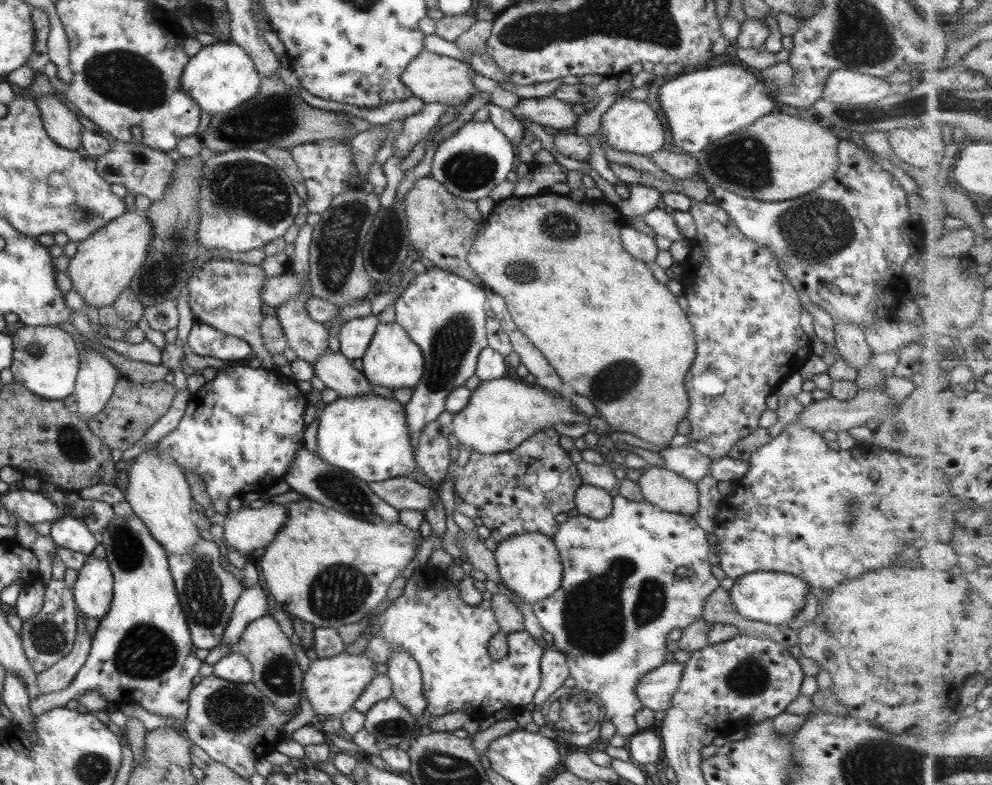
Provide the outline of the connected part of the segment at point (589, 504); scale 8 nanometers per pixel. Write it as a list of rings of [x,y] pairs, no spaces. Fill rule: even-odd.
[[[582,484],[575,490],[574,507],[578,514],[592,519],[603,519],[612,510],[612,497],[602,488]]]

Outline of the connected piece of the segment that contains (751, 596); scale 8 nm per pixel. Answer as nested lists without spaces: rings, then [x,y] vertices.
[[[757,571],[745,573],[734,580],[728,591],[732,606],[743,618],[769,625],[787,625],[806,606],[808,584],[787,573]]]

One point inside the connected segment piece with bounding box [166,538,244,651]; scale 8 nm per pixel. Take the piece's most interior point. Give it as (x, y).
(207, 593)

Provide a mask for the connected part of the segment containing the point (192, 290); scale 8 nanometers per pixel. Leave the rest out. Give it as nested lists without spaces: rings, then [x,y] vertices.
[[[235,258],[211,259],[201,265],[201,270],[194,270],[186,282],[188,305],[195,320],[211,326],[211,328],[224,335],[234,336],[244,340],[252,350],[251,356],[255,356],[261,361],[260,366],[263,369],[276,370],[277,366],[273,364],[271,354],[265,350],[261,340],[261,332],[259,332],[261,319],[263,319],[263,314],[261,314],[261,287],[263,287],[263,281],[265,279],[267,279],[267,276],[261,270],[260,265],[243,263]]]

